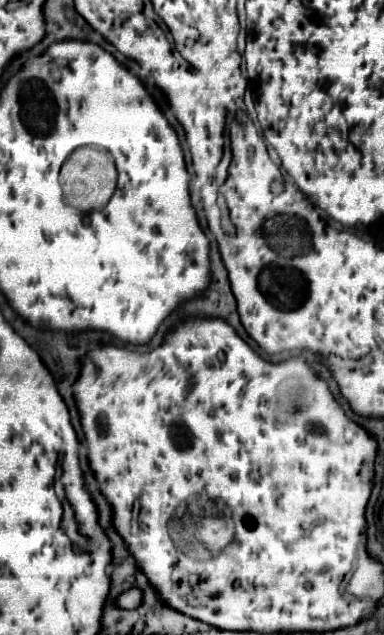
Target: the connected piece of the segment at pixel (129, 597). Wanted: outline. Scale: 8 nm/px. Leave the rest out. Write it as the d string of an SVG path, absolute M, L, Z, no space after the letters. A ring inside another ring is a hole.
M132 587L118 597L118 605L122 609L136 609L140 607L140 603L142 603L142 591L138 587Z

